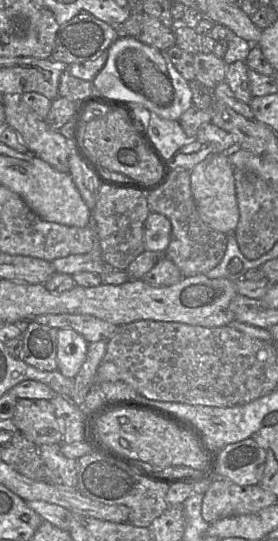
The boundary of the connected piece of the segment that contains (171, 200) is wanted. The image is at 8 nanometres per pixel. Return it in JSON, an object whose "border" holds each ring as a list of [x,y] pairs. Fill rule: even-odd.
{"border":[[[172,170],[161,187],[146,195],[150,211],[163,214],[170,220],[171,238],[165,256],[180,269],[183,277],[206,275],[221,262],[227,247],[227,235],[208,227],[200,218],[191,192],[190,171]]]}

